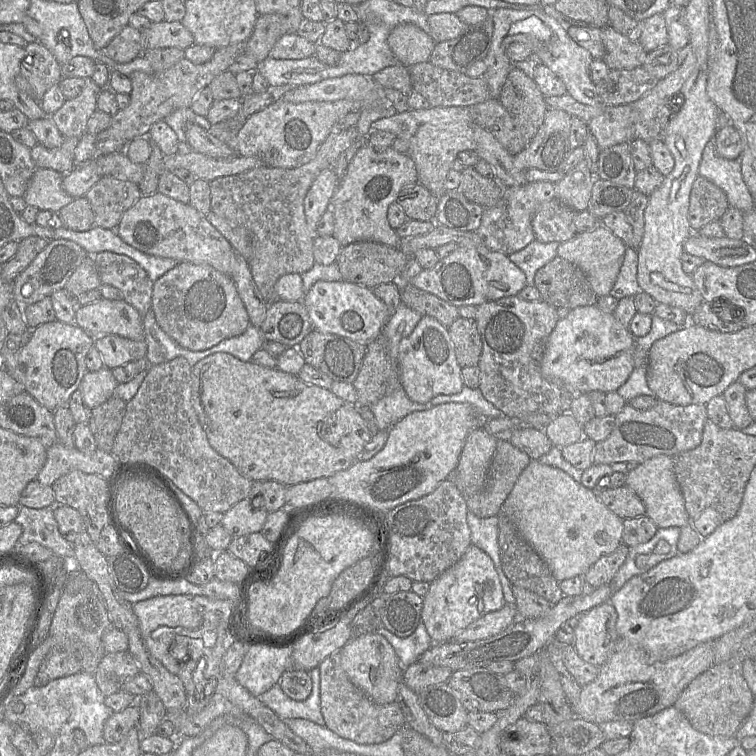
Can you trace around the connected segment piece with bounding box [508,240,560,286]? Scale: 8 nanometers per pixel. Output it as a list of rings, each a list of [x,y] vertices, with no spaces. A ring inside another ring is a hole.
[[[534,240],[522,250],[508,257],[525,273],[527,285],[534,286],[535,273],[557,256],[559,244],[558,242],[543,243]]]

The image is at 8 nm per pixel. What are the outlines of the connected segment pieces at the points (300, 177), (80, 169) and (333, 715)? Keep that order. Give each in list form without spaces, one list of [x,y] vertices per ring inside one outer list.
[[[355,127],[339,133],[332,133],[320,145],[310,162],[291,169],[260,166],[249,171],[219,177],[211,182],[211,211],[231,224],[239,224],[254,236],[254,251],[247,260],[252,278],[267,303],[274,302],[274,286],[277,280],[287,274],[302,274],[314,263],[313,240],[309,234],[304,199],[313,181],[326,168],[332,168],[340,154],[360,140]]]
[[[93,160],[77,163],[63,176],[62,187],[73,198],[86,195],[89,189],[103,177],[100,168]]]
[[[340,652],[324,659],[320,669],[321,712],[326,726],[340,737],[358,744],[379,744],[389,740],[406,725],[405,716],[397,702],[377,704],[357,688],[341,664]]]

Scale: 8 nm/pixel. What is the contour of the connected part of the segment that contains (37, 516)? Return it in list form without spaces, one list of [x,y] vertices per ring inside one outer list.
[[[20,506],[14,522],[22,527],[22,534],[17,540],[15,548],[30,542],[37,542],[52,550],[58,557],[68,561],[74,560],[73,543],[69,543],[60,534],[53,514],[53,507],[33,509]]]

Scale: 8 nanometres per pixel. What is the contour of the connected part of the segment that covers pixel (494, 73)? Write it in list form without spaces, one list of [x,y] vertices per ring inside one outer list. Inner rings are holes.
[[[500,8],[488,10],[493,20],[492,43],[484,58],[486,71],[482,77],[488,83],[489,98],[497,99],[501,88],[512,67],[507,54],[507,47],[514,42],[521,42],[532,50],[532,57],[548,67],[565,85],[566,93],[584,105],[600,105],[595,91],[595,84],[588,74],[588,67],[593,60],[590,53],[576,44],[559,23],[544,13],[542,9],[516,10]]]

